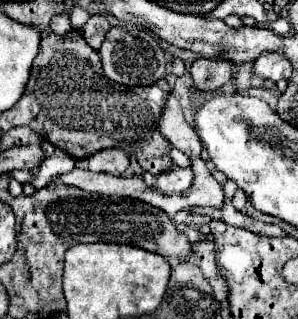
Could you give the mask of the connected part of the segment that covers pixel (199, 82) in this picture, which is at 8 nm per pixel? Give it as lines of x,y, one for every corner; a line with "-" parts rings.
200,58
192,64
190,68
194,86
192,90
208,94
218,90
224,82
228,82
232,78
232,62
228,60
220,60
220,58

